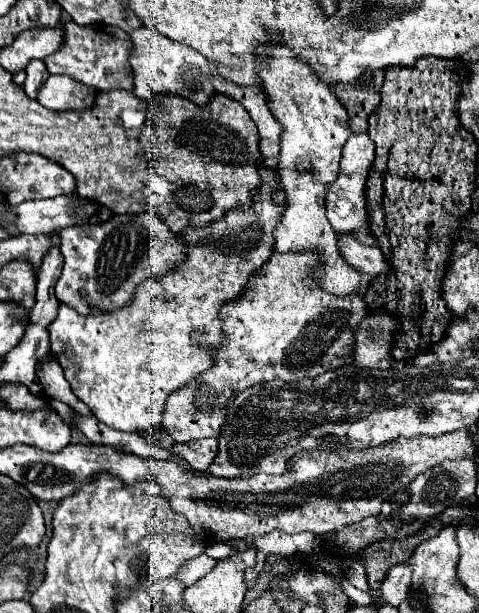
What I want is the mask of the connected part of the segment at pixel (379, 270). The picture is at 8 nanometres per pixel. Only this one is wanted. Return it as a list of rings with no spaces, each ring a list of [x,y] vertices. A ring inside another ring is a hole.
[[[338,235],[340,253],[348,265],[364,271],[368,275],[384,275],[388,273],[388,263],[384,253],[378,247],[364,247],[350,235]]]

